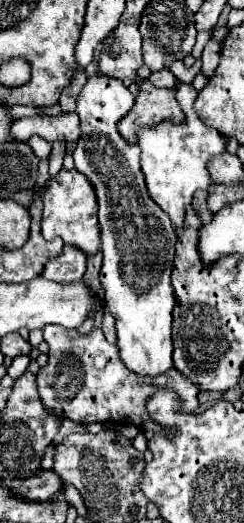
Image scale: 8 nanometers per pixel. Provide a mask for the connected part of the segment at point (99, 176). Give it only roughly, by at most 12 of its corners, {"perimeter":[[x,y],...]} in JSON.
{"perimeter":[[91,77],[75,169],[95,189],[101,285],[123,363],[173,367],[175,229]]}

